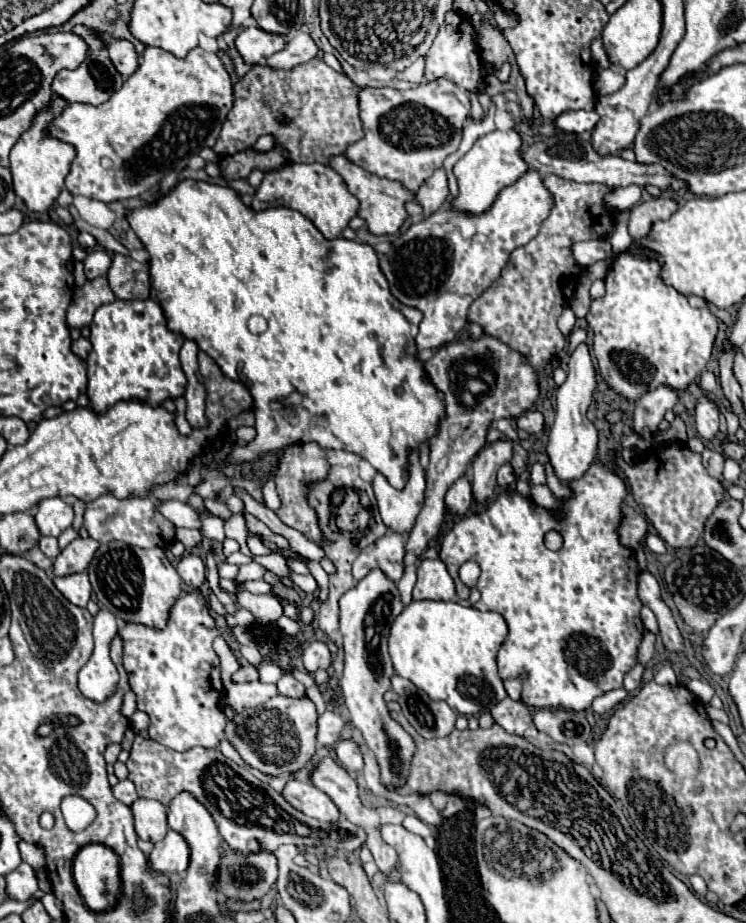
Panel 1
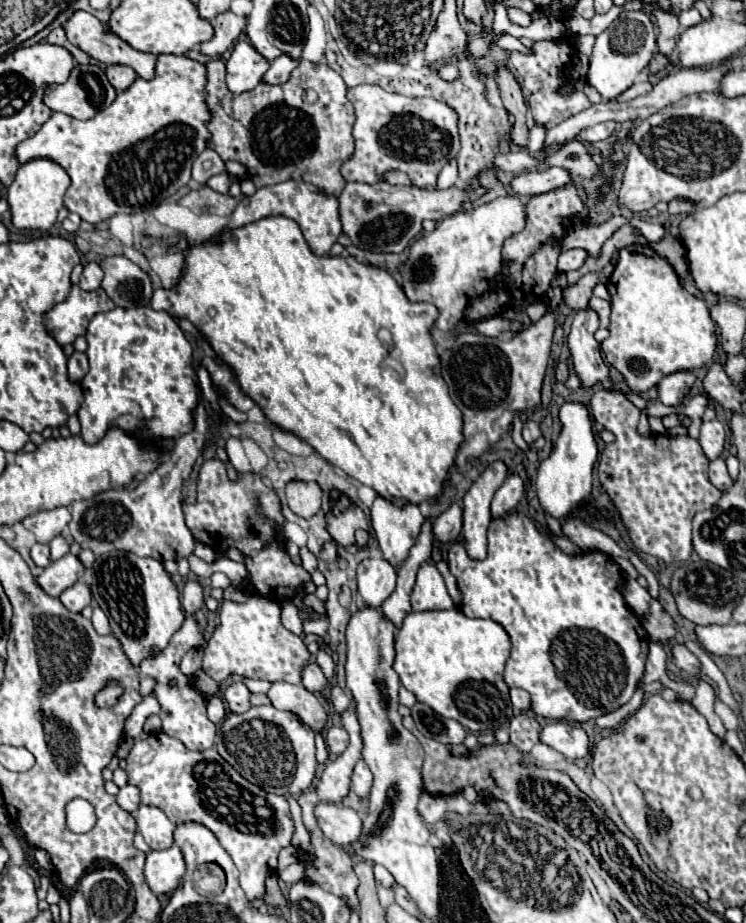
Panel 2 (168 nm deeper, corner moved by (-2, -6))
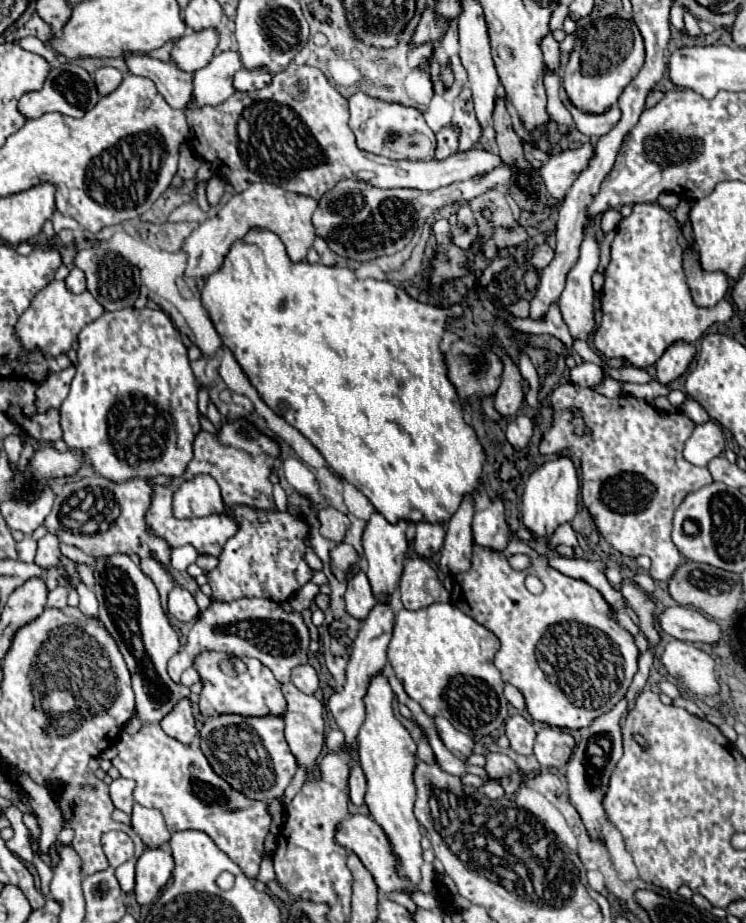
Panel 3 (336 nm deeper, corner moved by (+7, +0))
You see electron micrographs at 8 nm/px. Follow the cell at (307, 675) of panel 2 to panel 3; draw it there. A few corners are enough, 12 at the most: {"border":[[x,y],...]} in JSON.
{"border":[[301,664],[291,672],[291,682],[305,694],[319,690],[313,666]]}

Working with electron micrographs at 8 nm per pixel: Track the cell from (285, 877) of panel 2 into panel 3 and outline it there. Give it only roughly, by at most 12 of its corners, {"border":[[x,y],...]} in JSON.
{"border":[[265,856],[257,880],[265,884],[275,880],[273,860]]}

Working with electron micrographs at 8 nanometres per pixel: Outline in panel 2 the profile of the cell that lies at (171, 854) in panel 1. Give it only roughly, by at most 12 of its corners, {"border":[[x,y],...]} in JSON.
{"border":[[176,844],[146,856],[144,876],[156,896],[174,892],[184,876]]}

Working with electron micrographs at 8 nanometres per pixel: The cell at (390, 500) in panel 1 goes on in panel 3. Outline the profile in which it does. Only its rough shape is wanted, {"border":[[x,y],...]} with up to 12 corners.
{"border":[[377,510],[363,532],[367,578],[379,600],[399,584],[407,522]]}

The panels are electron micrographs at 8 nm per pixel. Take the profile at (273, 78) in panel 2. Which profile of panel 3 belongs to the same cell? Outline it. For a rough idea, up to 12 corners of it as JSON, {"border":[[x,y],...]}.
{"border":[[265,66],[241,68],[235,74],[235,90],[259,90],[271,82]]}

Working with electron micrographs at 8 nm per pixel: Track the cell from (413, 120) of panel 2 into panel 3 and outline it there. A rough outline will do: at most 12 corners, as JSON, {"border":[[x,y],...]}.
{"border":[[365,92],[349,96],[361,150],[433,160],[423,112]]}

